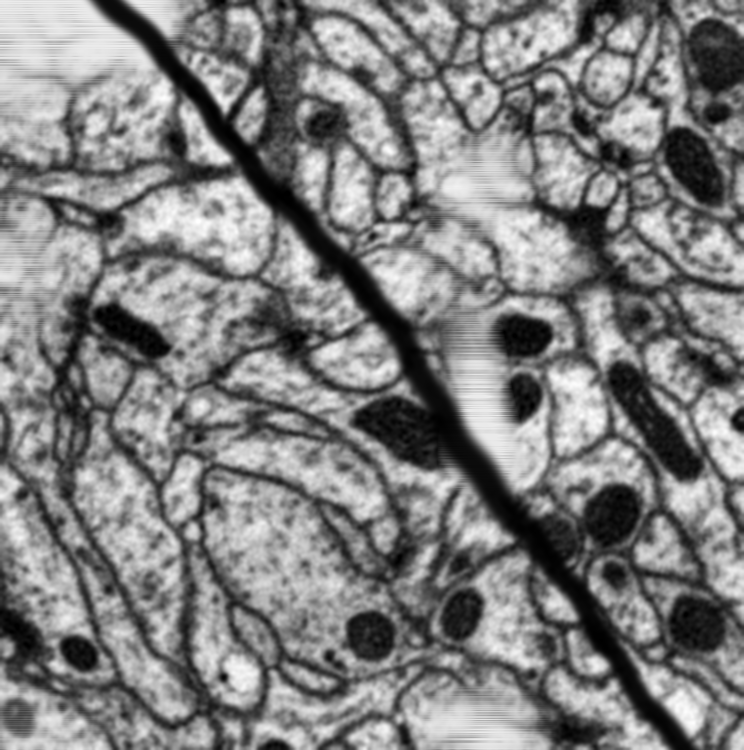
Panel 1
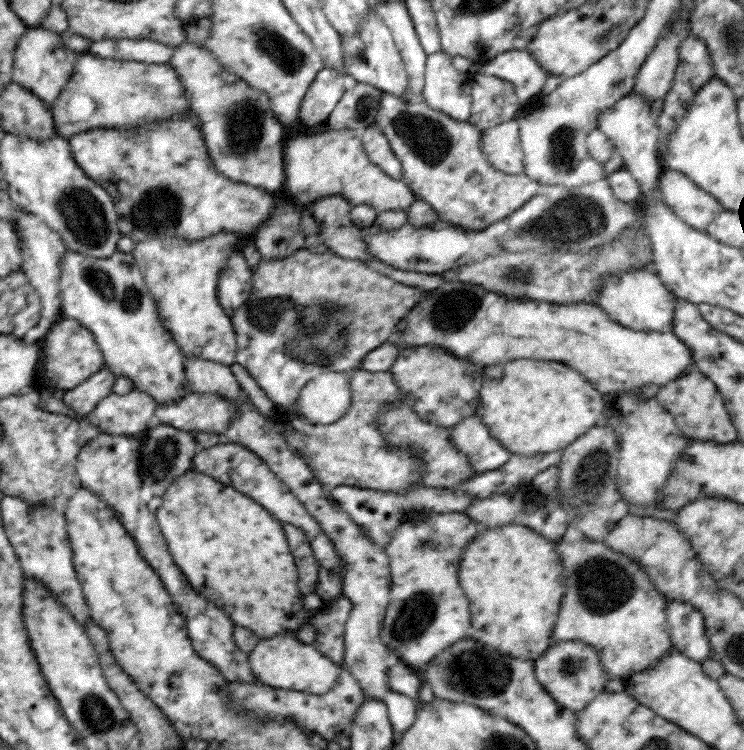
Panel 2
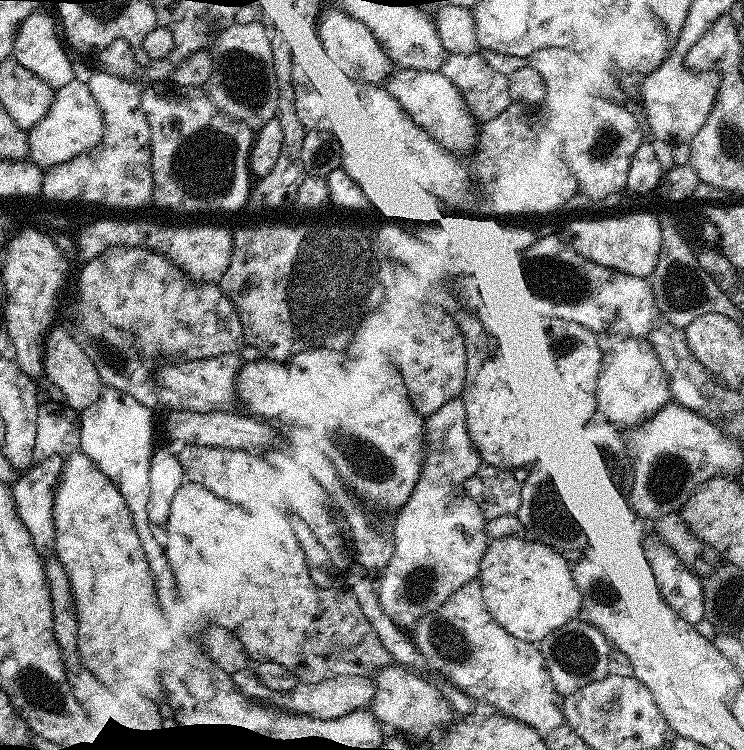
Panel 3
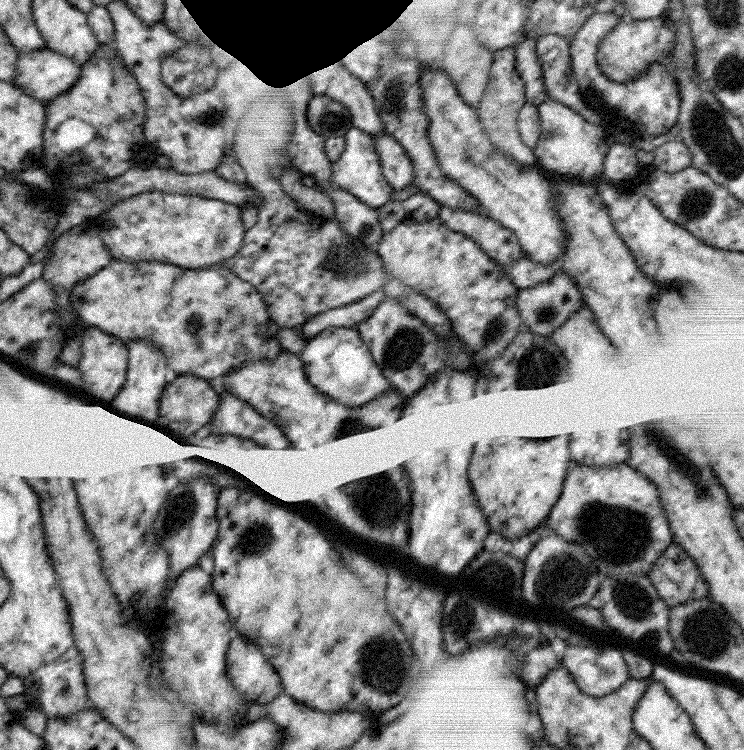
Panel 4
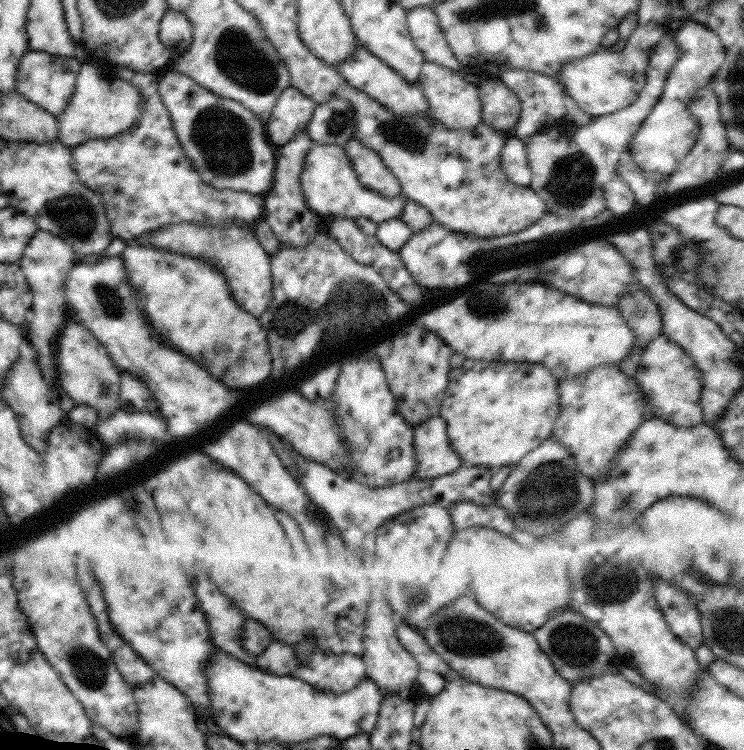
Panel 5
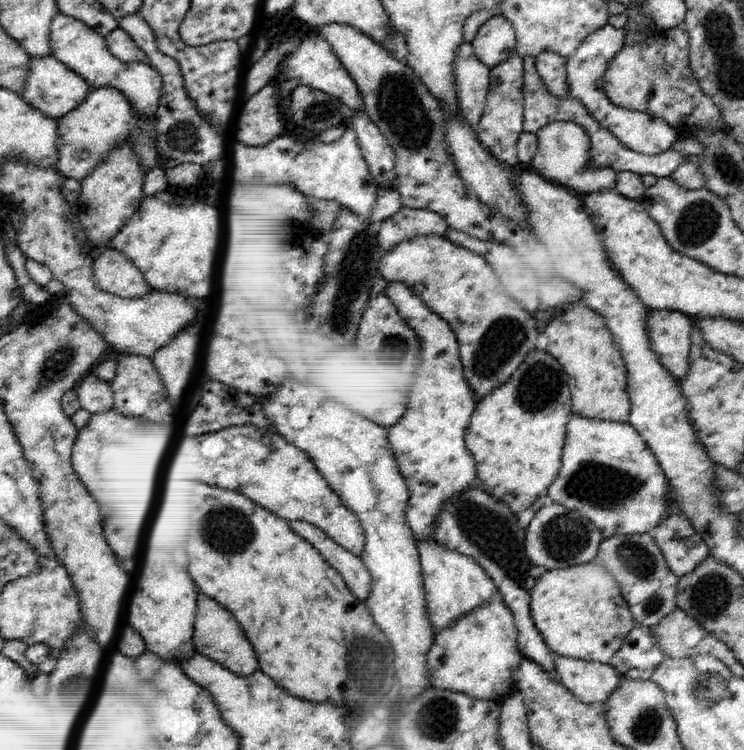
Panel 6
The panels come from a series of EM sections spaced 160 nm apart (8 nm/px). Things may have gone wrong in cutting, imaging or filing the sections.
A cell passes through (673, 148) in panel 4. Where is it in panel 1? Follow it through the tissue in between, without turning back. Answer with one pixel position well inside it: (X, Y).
(646, 190)

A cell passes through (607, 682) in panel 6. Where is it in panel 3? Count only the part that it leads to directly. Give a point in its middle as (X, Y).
(577, 653)

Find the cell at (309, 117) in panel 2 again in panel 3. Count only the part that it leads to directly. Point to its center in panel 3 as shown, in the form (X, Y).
(267, 145)

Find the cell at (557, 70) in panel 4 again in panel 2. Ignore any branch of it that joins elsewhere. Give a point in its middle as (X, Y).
(516, 67)

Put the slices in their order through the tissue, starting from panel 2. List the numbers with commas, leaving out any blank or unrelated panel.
2, 5, 3, 1, 4, 6

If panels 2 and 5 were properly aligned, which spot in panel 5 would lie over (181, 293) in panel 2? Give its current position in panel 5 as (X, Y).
(202, 295)

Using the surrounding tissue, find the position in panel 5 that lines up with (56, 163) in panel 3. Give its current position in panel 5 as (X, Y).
(75, 134)

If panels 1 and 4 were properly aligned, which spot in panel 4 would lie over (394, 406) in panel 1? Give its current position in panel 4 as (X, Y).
(352, 424)

